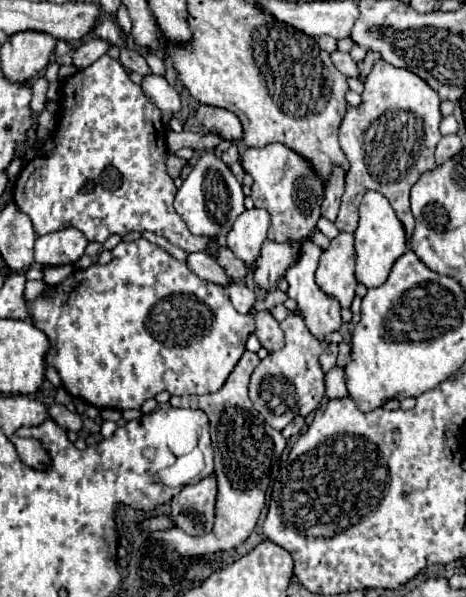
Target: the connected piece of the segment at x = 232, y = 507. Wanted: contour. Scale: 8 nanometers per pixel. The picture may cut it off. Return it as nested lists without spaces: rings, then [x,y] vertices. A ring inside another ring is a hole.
[[[245,352],[237,362],[237,368],[229,374],[221,390],[205,396],[171,396],[169,404],[175,408],[201,408],[211,420],[211,440],[215,450],[215,474],[217,474],[217,506],[215,506],[215,526],[211,534],[189,536],[181,528],[171,528],[163,532],[145,530],[147,538],[159,540],[179,554],[203,556],[219,550],[233,550],[255,530],[255,524],[265,508],[265,494],[271,482],[271,464],[277,464],[287,440],[279,430],[267,430],[263,416],[253,408],[247,386],[253,368],[259,364],[255,352]]]

